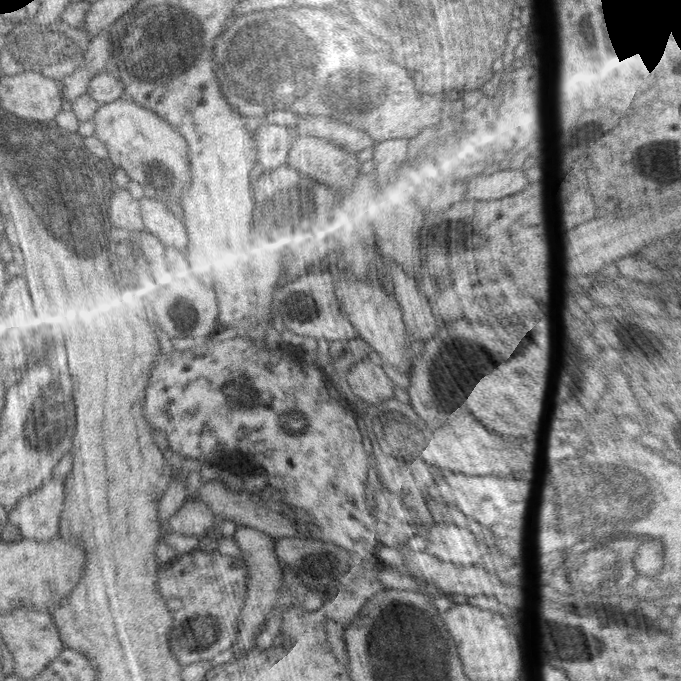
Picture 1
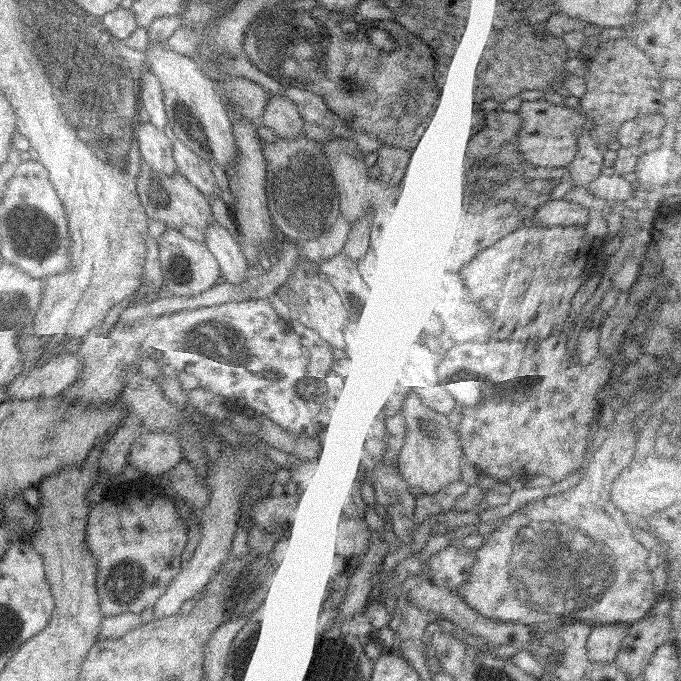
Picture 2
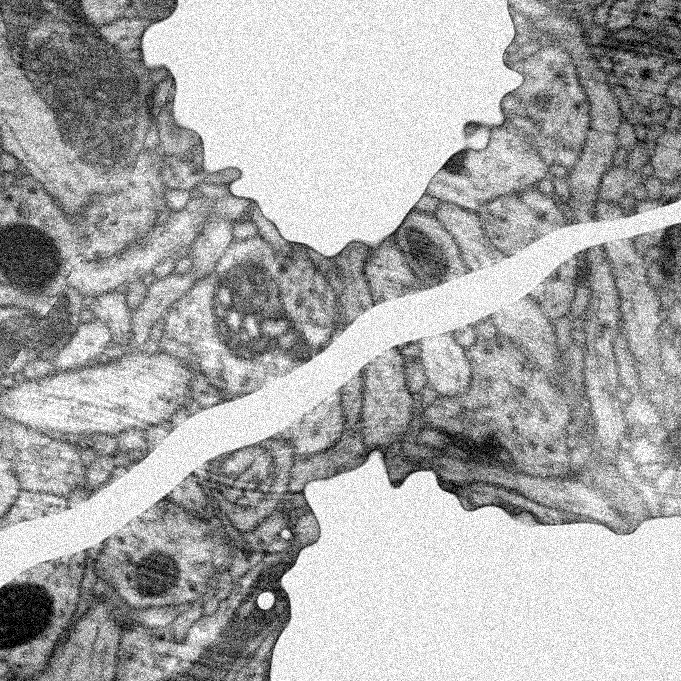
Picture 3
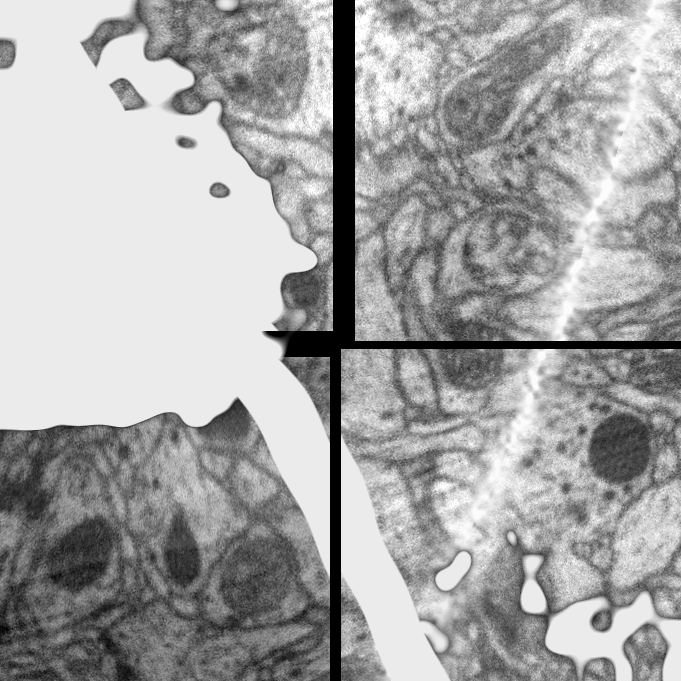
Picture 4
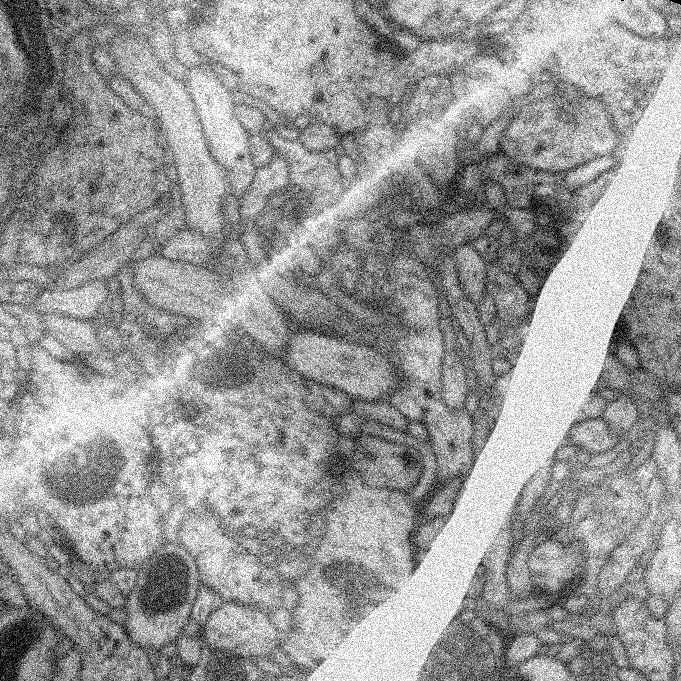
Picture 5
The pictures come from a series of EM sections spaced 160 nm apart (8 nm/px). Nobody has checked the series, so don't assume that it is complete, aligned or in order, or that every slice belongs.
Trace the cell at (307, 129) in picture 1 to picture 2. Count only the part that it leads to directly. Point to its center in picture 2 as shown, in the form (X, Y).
(314, 109)

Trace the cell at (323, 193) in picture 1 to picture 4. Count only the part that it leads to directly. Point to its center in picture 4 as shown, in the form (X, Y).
(256, 582)

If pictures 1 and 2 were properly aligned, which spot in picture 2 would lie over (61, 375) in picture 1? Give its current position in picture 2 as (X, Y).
(40, 267)

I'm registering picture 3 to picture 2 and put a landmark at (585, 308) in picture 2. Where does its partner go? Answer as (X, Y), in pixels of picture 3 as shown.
(598, 335)

